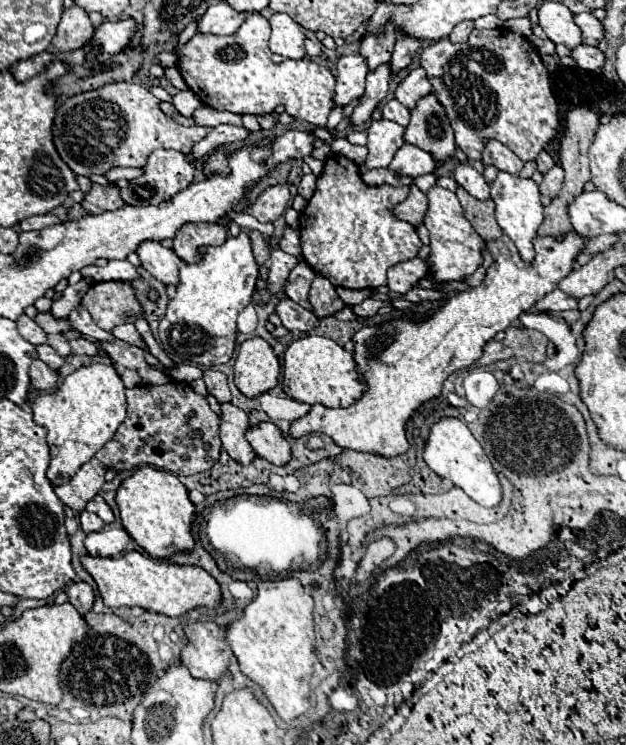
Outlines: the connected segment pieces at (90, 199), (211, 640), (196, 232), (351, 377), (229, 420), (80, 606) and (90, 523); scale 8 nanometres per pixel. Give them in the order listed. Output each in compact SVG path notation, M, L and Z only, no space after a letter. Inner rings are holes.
M92 184L90 192L86 192L82 200L82 208L90 214L102 214L108 210L118 210L122 206L124 206L124 200L116 184L110 184L110 186Z
M198 620L184 626L186 644L182 646L180 662L194 678L218 680L230 664L232 650L226 632L212 620Z
M184 224L174 238L174 252L184 262L196 262L202 246L218 246L228 238L222 224Z
M306 336L292 342L284 352L282 390L298 402L324 404L328 408L336 408L336 406L346 408L362 396L362 392L366 390L366 384L356 374L350 352L346 352L330 338Z
M230 402L220 404L220 410L220 438L224 450L240 464L250 464L256 454L244 438L244 432L250 426L248 416Z
M74 582L64 592L68 594L70 604L74 604L74 608L80 614L86 614L92 608L92 604L94 604L94 592L92 592L92 588L86 582Z
M86 510L78 516L78 520L80 520L80 528L84 532L96 532L96 530L102 530L104 528L104 522L96 514L90 514Z

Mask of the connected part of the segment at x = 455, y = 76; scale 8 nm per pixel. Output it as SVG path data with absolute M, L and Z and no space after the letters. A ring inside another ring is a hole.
M508 28L472 30L470 40L466 42L466 48L464 48L464 44L452 44L448 38L442 38L442 40L432 42L430 46L422 48L422 52L420 52L420 66L428 72L428 80L430 80L430 84L434 86L434 92L436 92L438 100L440 100L442 106L446 108L446 114L448 114L450 124L452 124L454 134L456 134L456 146L458 146L470 160L480 160L480 154L482 154L482 148L484 148L484 142L486 142L486 140L498 140L498 142L502 142L504 146L508 146L522 162L530 162L530 160L536 160L538 152L544 150L544 146L556 136L556 128L558 128L558 104L556 104L556 100L554 100L554 96L552 96L552 90L550 90L550 82L548 82L550 74L548 74L548 70L544 68L538 50L536 50L524 36L518 36L518 34L514 34L512 30L508 30Z

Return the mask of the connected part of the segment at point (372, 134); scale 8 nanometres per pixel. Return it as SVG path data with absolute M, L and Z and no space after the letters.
M374 120L368 128L368 150L370 156L364 162L364 168L388 168L394 152L404 144L404 126L392 120Z

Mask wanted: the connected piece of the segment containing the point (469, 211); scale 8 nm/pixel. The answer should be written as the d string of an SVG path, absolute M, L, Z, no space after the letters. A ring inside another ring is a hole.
M462 186L456 190L456 196L464 208L466 220L472 224L472 228L482 236L484 242L496 240L500 236L498 222L494 218L494 202L492 200L478 200L470 196Z

